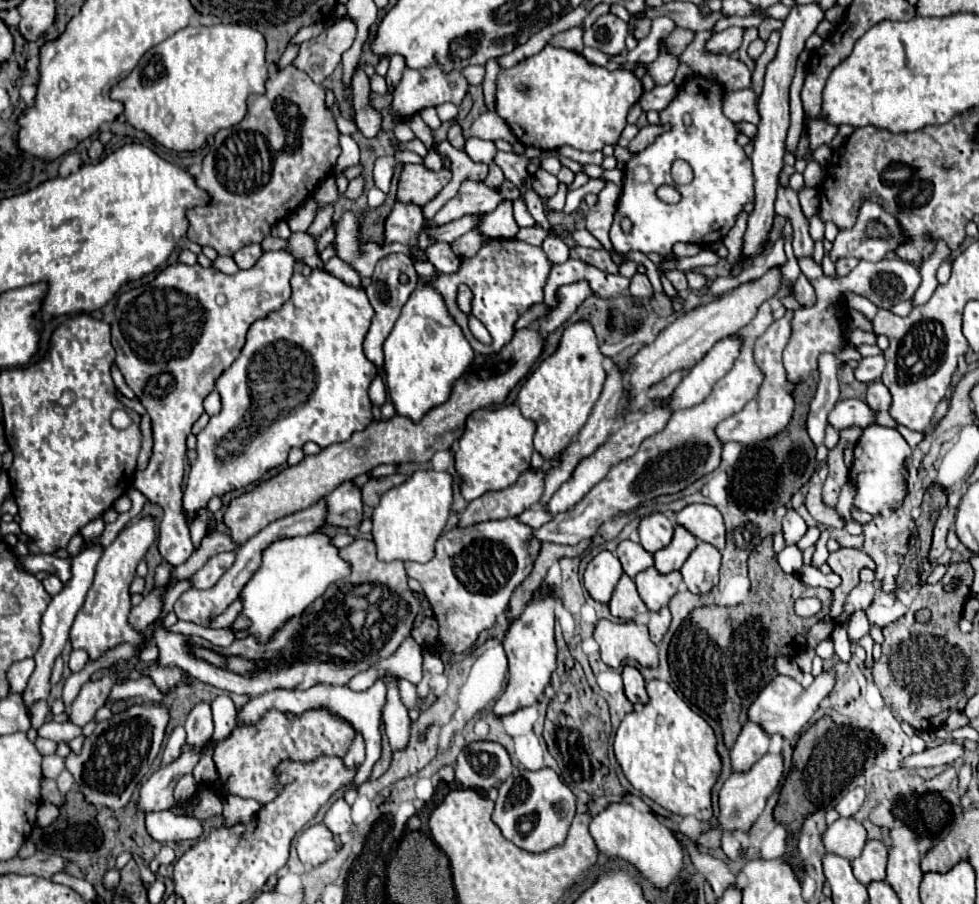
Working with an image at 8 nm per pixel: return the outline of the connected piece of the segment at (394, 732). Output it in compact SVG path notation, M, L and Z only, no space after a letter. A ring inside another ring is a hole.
M387 673L387 675L385 675L385 685L387 685L387 691L391 693L391 701L387 701L387 703L385 703L385 709L383 709L385 733L387 733L387 737L389 737L391 749L397 751L397 749L403 749L403 747L407 745L411 719L409 719L409 709L407 709L405 703L401 701L397 677Z

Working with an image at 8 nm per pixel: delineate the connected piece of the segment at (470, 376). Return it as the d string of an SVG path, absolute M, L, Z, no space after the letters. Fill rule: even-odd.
M521 329L515 331L513 339L501 347L499 353L487 355L487 365L483 359L477 363L471 363L469 369L453 383L451 395L445 403L433 407L425 417L415 423L409 417L403 417L395 413L391 419L371 421L363 431L357 431L351 435L351 439L329 445L321 449L317 455L305 455L301 463L291 465L283 471L279 471L275 477L261 481L253 491L247 491L235 499L231 499L223 523L229 529L229 537L235 543L235 547L241 547L249 537L257 535L265 525L269 525L275 519L281 519L289 513L295 513L297 509L305 509L313 505L313 501L319 501L321 497L327 497L337 485L341 485L347 479L355 479L361 473L367 473L383 463L427 463L431 461L433 453L439 449L447 449L457 433L461 435L465 419L469 413L493 405L503 403L509 391L529 373L531 365L541 355L543 341L539 339L539 331L535 329ZM443 437L439 443L437 439Z

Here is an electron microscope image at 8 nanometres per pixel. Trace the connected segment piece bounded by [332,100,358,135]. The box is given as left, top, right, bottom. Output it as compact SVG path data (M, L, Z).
M336 100L334 101L332 110L333 110L333 114L335 115L337 127L340 133L347 134L347 135L353 135L358 131L358 128L354 122L345 120L343 118L343 116L340 113L338 103Z

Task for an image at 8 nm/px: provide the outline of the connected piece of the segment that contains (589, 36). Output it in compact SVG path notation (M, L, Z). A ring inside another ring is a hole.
M607 13L599 17L589 29L583 31L585 47L593 47L601 53L621 53L625 49L627 37L627 23Z

